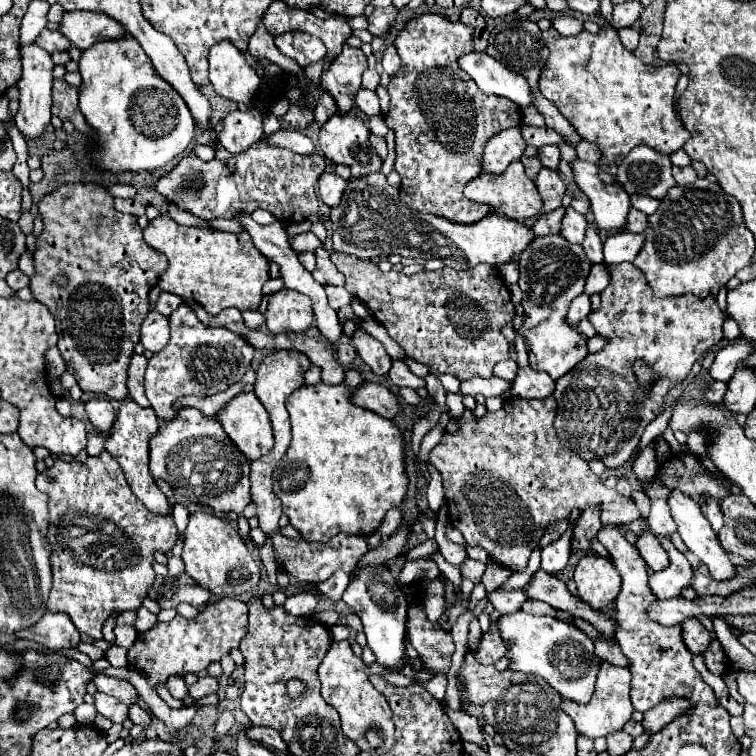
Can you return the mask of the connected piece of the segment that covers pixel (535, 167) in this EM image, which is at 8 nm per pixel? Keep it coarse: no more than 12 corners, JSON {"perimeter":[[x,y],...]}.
{"perimeter":[[523,157],[525,175],[535,179],[541,169],[537,157]]}

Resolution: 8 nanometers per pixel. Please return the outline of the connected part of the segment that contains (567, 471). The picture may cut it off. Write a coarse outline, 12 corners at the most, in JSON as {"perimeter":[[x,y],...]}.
{"perimeter":[[557,401],[465,409],[427,461],[449,523],[523,571],[551,521],[641,517],[557,439]]}

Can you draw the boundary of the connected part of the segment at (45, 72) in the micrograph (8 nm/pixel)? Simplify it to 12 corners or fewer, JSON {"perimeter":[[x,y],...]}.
{"perimeter":[[21,47],[15,125],[39,137],[51,121],[51,55]]}

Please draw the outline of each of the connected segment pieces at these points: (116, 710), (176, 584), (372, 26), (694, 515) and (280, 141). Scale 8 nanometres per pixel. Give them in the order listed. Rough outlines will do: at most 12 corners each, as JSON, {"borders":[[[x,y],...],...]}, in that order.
{"borders":[[[95,693],[95,707],[113,723],[127,719],[127,705],[109,695]],[[189,575],[155,577],[149,597],[161,609],[205,607],[211,593]],[[395,7],[377,9],[367,31],[383,35],[397,17]],[[671,491],[669,507],[687,549],[717,581],[735,567],[693,499]],[[295,129],[277,131],[267,143],[313,155],[311,139]]]}

